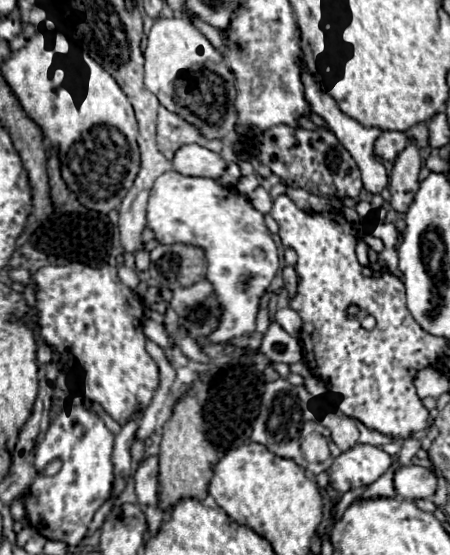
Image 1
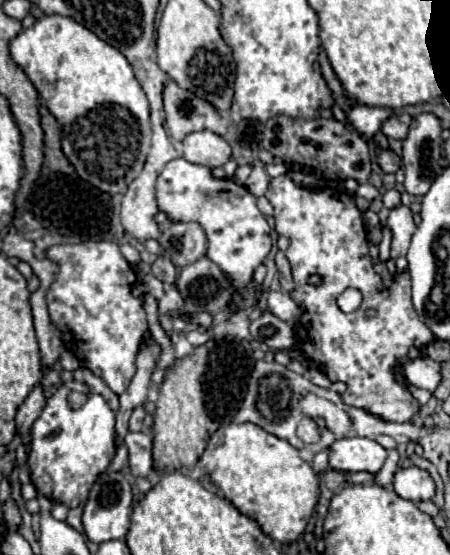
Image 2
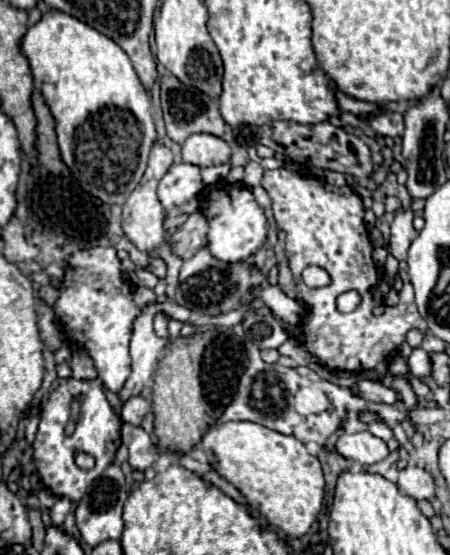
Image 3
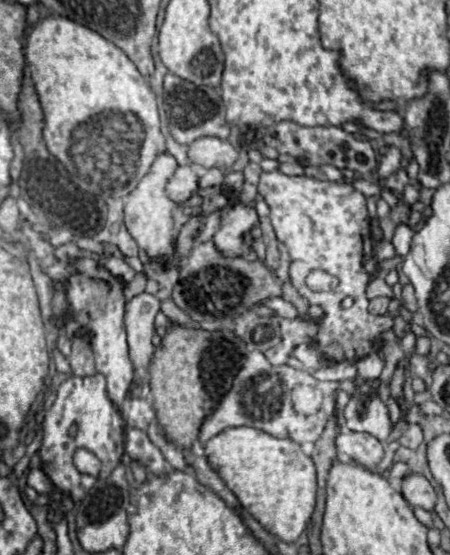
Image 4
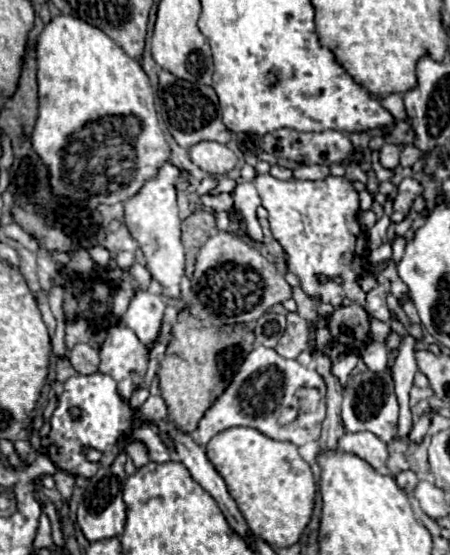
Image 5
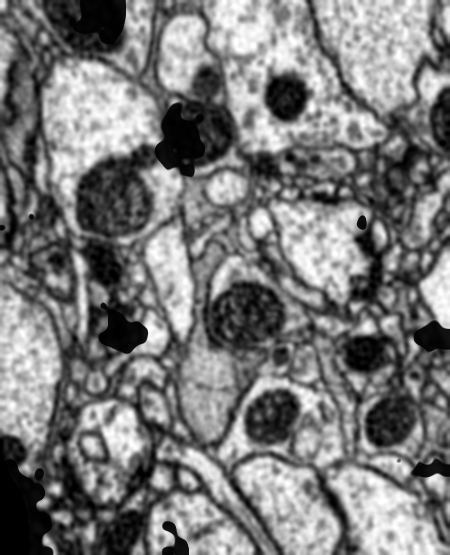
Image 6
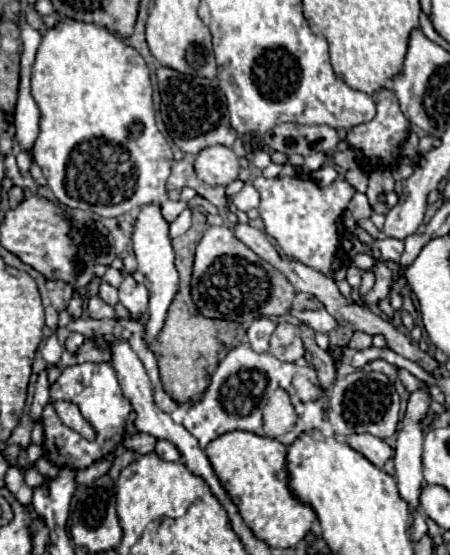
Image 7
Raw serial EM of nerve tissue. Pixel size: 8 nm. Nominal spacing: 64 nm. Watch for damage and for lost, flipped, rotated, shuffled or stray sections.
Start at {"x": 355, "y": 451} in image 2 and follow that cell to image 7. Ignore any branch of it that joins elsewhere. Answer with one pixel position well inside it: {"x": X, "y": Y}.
{"x": 374, "y": 449}

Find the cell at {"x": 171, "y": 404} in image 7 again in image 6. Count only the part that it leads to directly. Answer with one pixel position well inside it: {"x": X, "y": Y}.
{"x": 180, "y": 430}

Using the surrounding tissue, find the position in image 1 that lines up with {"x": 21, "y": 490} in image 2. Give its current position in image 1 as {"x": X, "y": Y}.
{"x": 23, "y": 529}

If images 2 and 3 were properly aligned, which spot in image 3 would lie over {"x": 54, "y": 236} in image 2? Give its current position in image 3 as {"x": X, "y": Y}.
{"x": 58, "y": 241}

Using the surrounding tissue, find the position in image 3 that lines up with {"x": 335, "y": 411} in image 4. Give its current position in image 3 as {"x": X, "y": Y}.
{"x": 337, "y": 411}

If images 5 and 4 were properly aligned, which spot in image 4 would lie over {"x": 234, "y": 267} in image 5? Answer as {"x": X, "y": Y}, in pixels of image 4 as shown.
{"x": 225, "y": 268}

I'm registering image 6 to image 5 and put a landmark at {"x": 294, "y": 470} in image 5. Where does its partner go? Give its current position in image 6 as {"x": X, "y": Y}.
{"x": 320, "y": 492}

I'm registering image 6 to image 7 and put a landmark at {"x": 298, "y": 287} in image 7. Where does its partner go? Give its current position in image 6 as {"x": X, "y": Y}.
{"x": 316, "y": 309}

